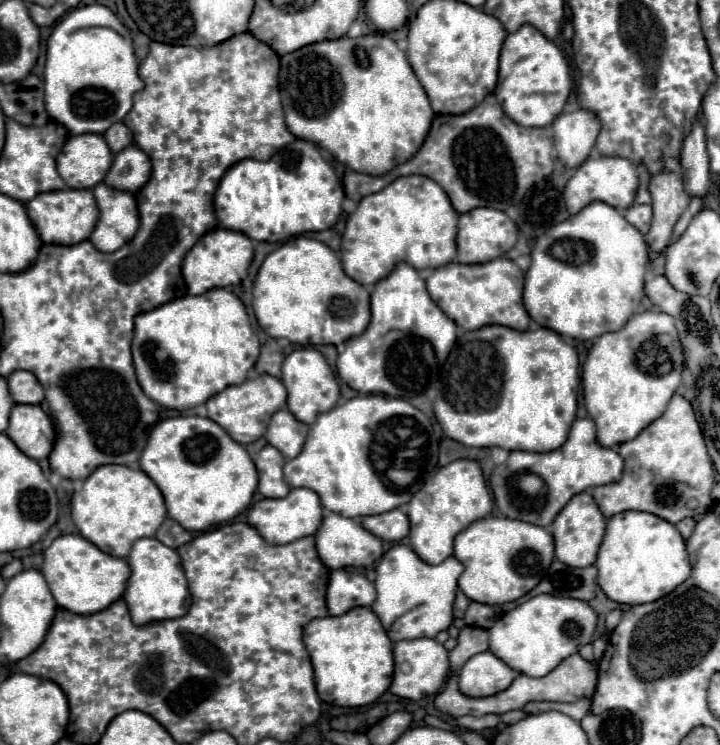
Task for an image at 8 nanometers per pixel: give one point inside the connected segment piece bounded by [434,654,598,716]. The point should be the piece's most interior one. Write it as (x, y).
(575, 678)

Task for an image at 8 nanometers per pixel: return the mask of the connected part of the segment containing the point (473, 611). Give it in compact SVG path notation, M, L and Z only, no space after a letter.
M470 602L464 622L468 626L478 626L478 628L490 628L496 620L496 610L488 604L478 604L478 602Z

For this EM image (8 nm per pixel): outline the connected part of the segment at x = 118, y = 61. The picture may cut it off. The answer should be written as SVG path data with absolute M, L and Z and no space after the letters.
M100 4L82 6L70 10L58 20L58 26L48 38L46 50L46 68L44 68L44 86L46 86L46 110L50 118L68 128L70 134L104 134L106 128L120 122L132 108L132 96L144 88L144 82L138 76L138 60L134 56L132 38L126 26L116 18L116 14Z

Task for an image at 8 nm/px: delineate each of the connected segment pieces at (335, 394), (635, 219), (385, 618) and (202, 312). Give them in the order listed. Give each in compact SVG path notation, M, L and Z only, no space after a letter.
M314 348L294 350L290 356L286 356L280 380L288 390L288 410L294 414L296 420L302 420L304 424L312 424L318 414L334 408L340 398L340 388L334 372L330 370L324 356Z
M632 204L630 208L622 210L624 218L634 224L634 228L638 228L642 234L648 232L650 222L652 222L652 206L648 204Z
M392 546L376 566L374 586L378 596L372 604L372 610L380 618L390 640L398 642L434 638L438 632L448 630L454 620L452 606L458 590L458 576L462 570L462 564L454 556L446 558L438 566L432 566L420 560L410 546Z
M214 288L202 296L184 296L168 304L162 304L150 312L142 312L134 318L132 356L138 376L138 384L144 394L156 404L172 410L186 410L204 404L226 386L242 384L248 370L256 364L260 354L260 340L250 328L250 320L244 304L228 290Z

